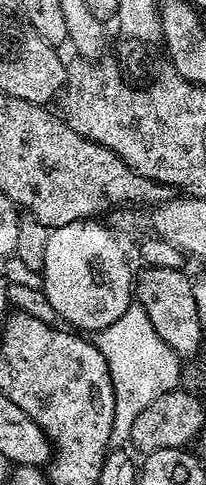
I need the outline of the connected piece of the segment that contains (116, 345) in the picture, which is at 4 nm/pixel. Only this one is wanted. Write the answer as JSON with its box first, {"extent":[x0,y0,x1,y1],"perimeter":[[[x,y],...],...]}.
{"extent":[95,306,182,445],"perimeter":[[[133,306],[118,318],[118,322],[110,322],[98,333],[95,333],[96,349],[106,358],[110,378],[114,386],[114,426],[112,427],[112,444],[127,445],[130,441],[130,430],[134,426],[138,414],[154,402],[154,398],[162,398],[162,394],[175,392],[182,384],[182,360],[150,326],[150,318],[146,318],[146,310]]]}

